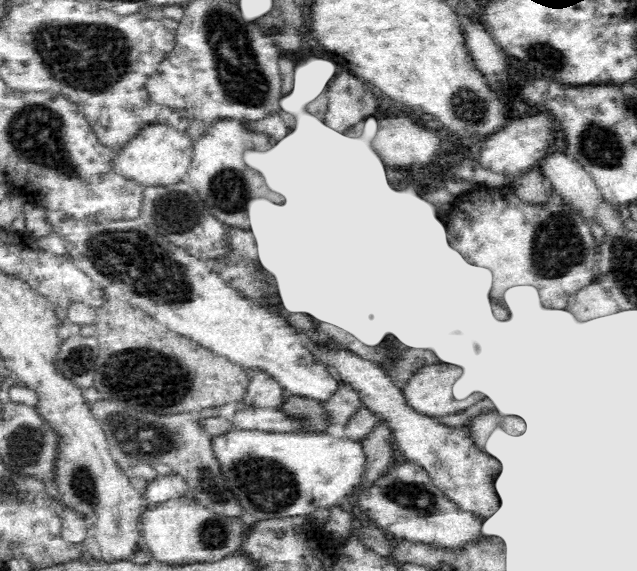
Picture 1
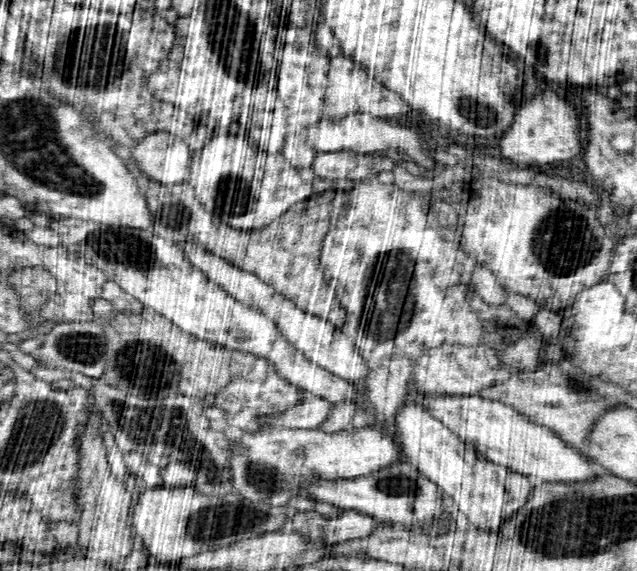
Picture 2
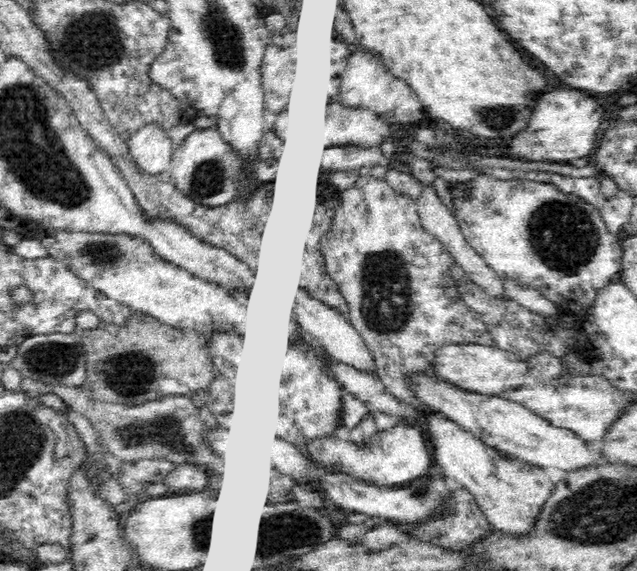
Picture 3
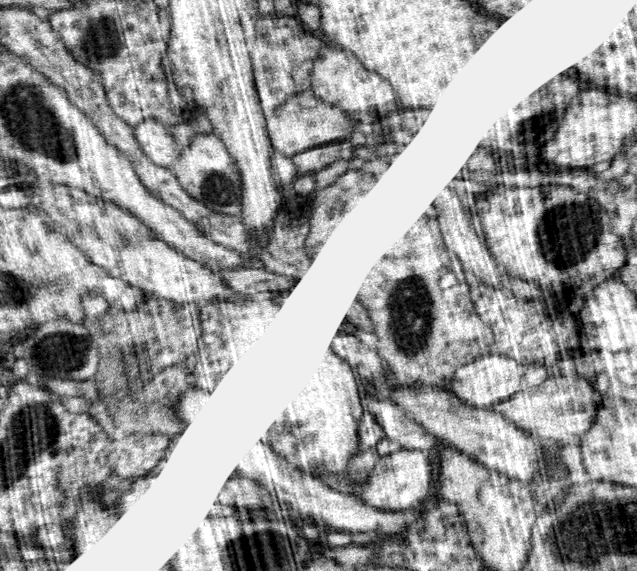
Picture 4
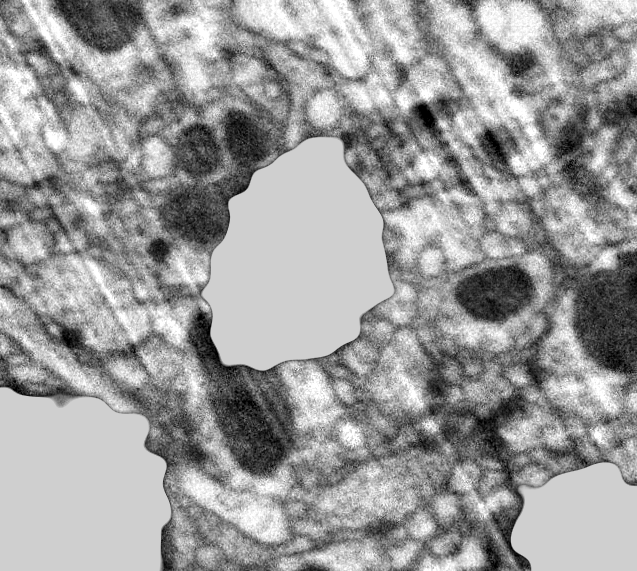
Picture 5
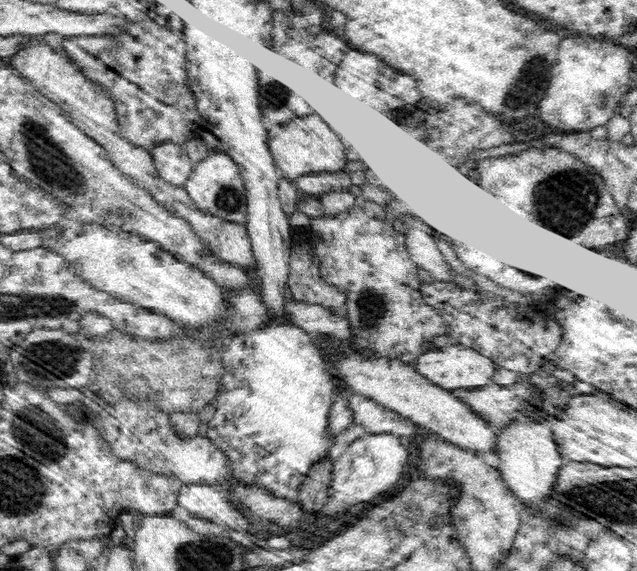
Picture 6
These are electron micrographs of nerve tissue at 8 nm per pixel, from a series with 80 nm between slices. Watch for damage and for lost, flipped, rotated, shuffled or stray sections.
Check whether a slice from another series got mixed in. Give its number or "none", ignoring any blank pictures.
5

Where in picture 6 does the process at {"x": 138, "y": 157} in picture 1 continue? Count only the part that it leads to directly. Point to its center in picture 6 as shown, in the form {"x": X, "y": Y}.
{"x": 174, "y": 164}

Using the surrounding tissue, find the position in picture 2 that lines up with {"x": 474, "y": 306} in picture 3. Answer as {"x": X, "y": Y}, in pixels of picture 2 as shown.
{"x": 470, "y": 303}

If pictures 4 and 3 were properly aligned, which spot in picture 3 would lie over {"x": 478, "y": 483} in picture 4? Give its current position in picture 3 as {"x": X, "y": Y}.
{"x": 488, "y": 460}

